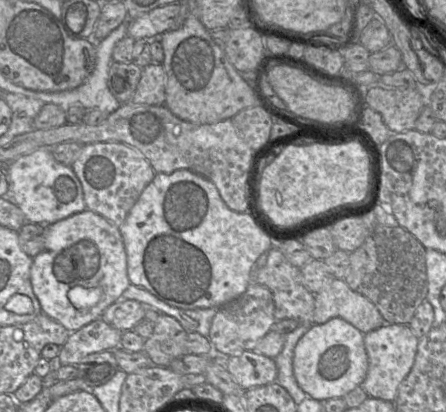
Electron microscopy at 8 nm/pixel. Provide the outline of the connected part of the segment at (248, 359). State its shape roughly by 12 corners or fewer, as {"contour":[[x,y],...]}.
{"contour":[[254,351],[224,358],[243,390],[276,382],[274,358]]}

